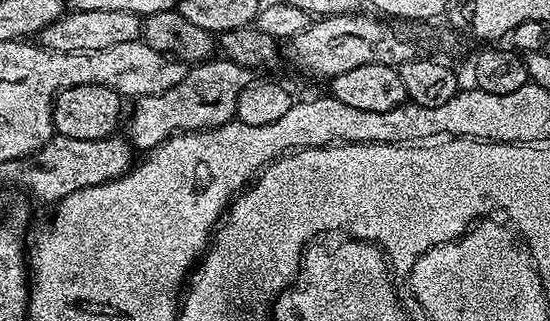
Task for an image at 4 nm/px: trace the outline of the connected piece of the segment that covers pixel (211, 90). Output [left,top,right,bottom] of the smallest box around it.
[126,57,249,153]

